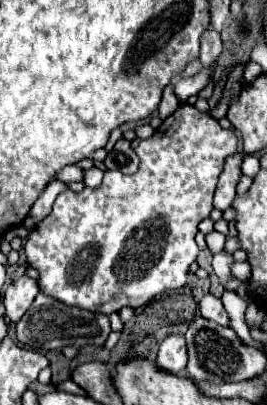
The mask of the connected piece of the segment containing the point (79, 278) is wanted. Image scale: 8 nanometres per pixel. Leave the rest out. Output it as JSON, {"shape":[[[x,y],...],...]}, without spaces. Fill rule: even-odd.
{"shape":[[[180,104],[178,110],[168,116],[160,128],[146,140],[140,140],[140,144],[134,148],[138,158],[140,158],[140,168],[136,174],[122,174],[122,172],[112,172],[112,170],[106,170],[104,172],[104,180],[98,188],[84,188],[82,192],[72,192],[72,190],[64,190],[54,206],[52,206],[52,212],[48,218],[44,218],[32,232],[30,236],[26,238],[26,244],[24,244],[24,250],[26,250],[26,258],[28,258],[28,264],[38,268],[40,270],[40,278],[38,278],[38,284],[40,284],[40,290],[46,292],[48,296],[54,296],[58,300],[62,300],[64,304],[70,304],[70,306],[78,306],[78,308],[84,308],[84,310],[92,310],[92,312],[102,312],[102,314],[112,314],[112,312],[118,312],[120,308],[124,306],[130,306],[130,308],[140,308],[140,306],[146,306],[154,296],[166,292],[166,290],[176,290],[180,286],[186,284],[186,276],[188,276],[188,268],[190,264],[196,260],[198,256],[198,244],[194,242],[194,236],[198,234],[198,224],[210,216],[212,212],[212,196],[214,196],[214,190],[216,190],[216,184],[218,184],[218,178],[224,170],[224,162],[228,156],[236,154],[238,152],[238,138],[232,130],[224,130],[218,120],[210,114],[210,112],[202,112],[202,110],[196,110],[196,106],[192,104]]]}

